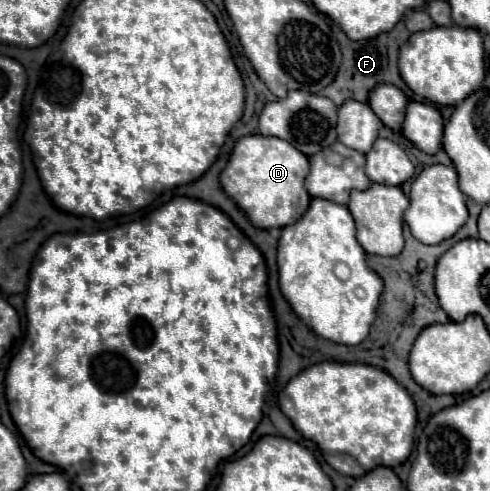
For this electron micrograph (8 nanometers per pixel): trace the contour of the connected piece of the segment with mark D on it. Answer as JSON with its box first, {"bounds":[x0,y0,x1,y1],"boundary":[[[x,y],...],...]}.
{"bounds":[219,135,311,229],"boundary":[[[247,135],[235,143],[229,163],[219,175],[219,181],[223,191],[239,205],[239,209],[257,229],[271,229],[287,227],[307,211],[311,203],[311,197],[303,185],[307,171],[307,157],[291,147],[291,143],[275,137]]]}

